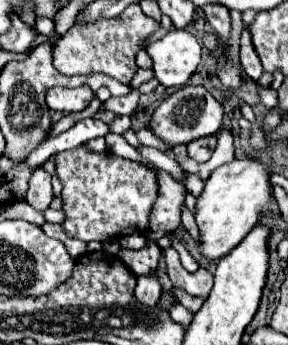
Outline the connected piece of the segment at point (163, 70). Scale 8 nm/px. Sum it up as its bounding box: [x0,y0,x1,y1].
[146,30,200,88]

